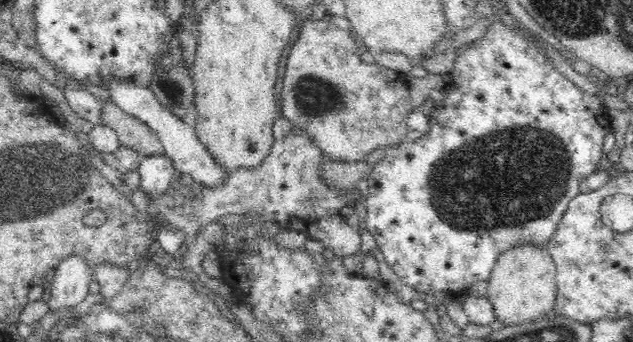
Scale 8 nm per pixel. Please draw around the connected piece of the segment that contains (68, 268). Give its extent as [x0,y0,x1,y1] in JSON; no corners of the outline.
[48,256,93,312]

